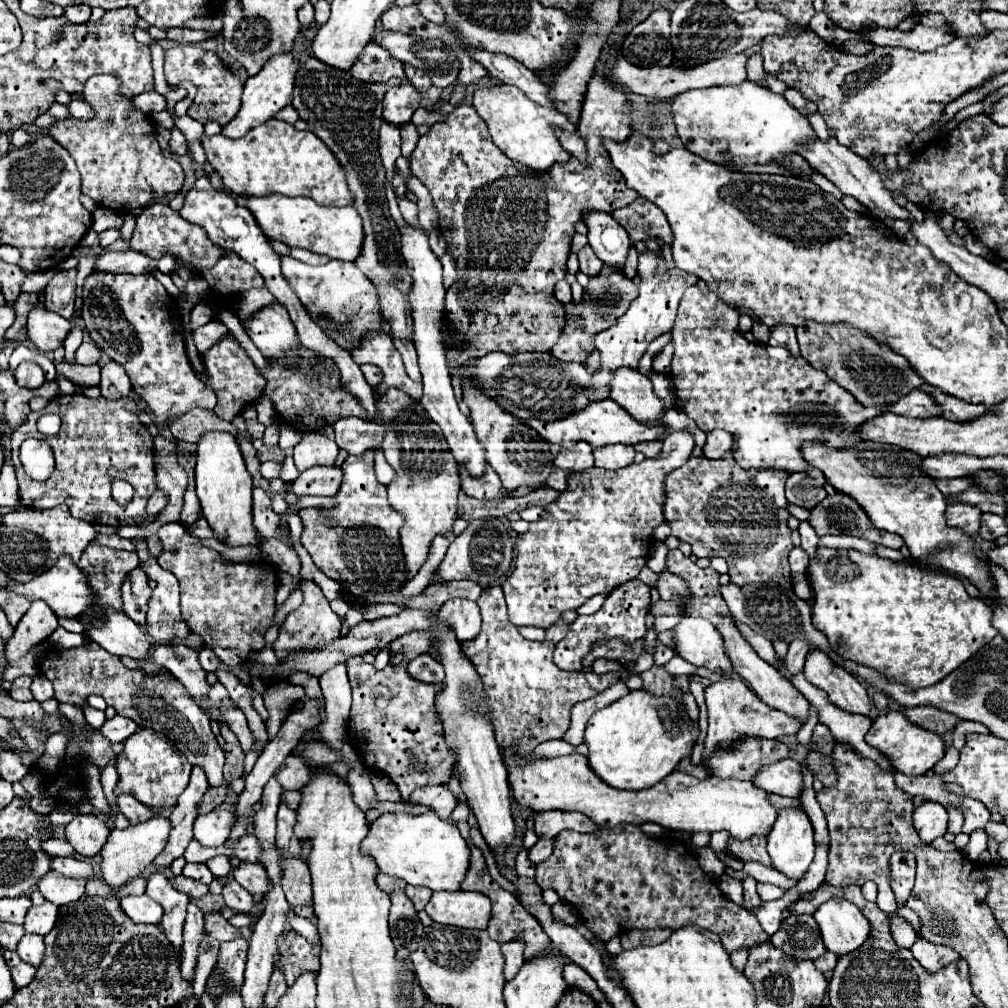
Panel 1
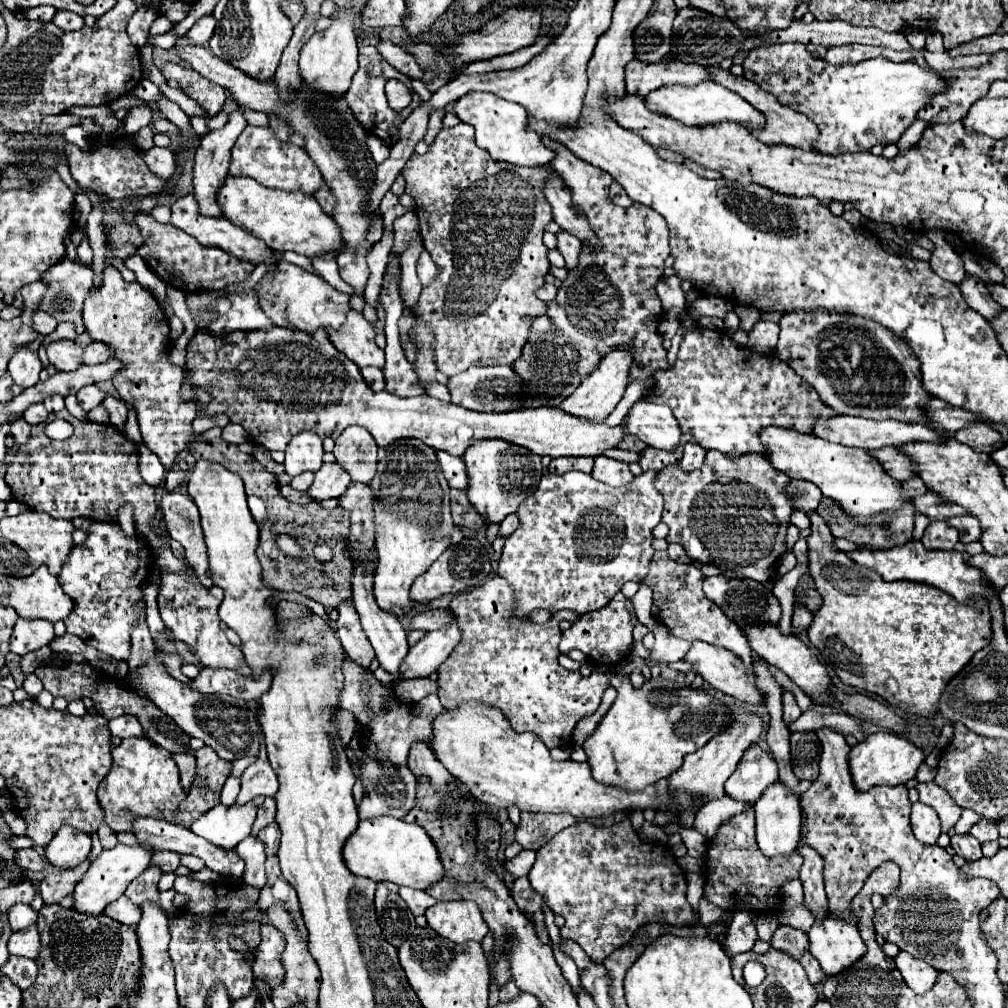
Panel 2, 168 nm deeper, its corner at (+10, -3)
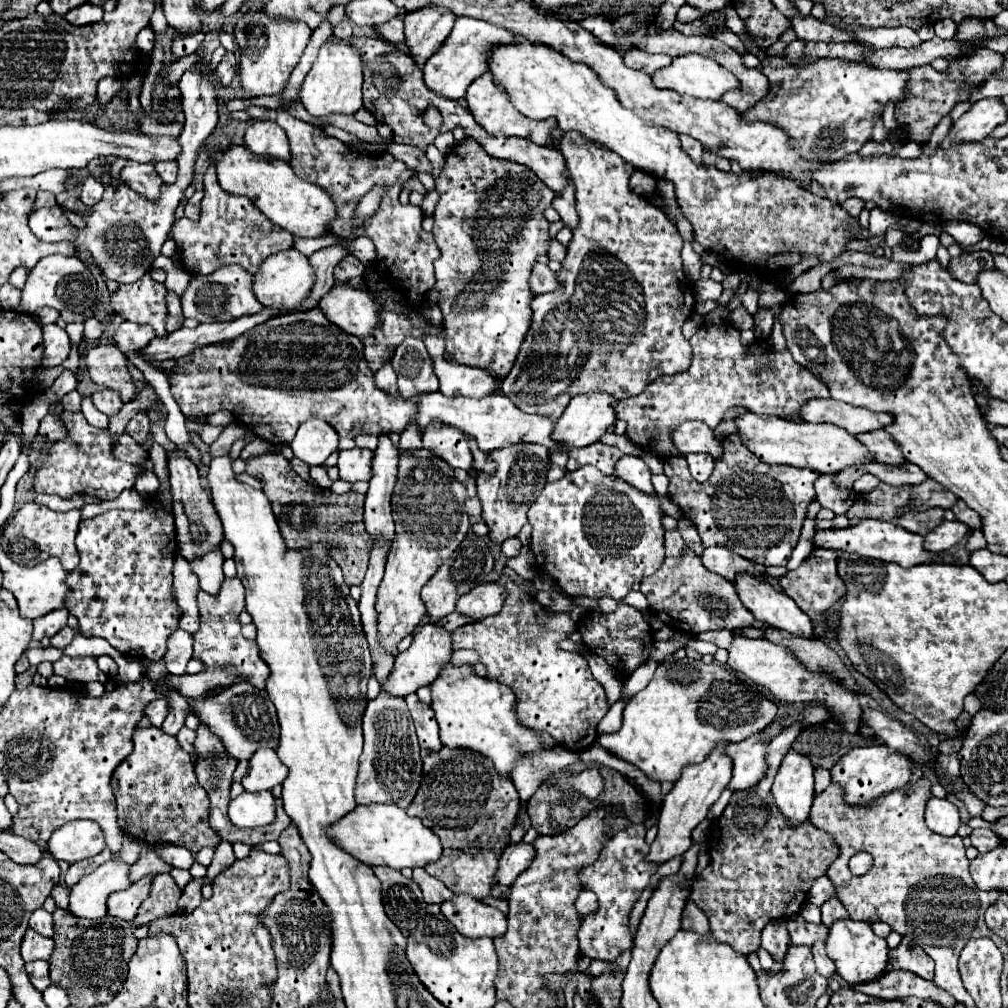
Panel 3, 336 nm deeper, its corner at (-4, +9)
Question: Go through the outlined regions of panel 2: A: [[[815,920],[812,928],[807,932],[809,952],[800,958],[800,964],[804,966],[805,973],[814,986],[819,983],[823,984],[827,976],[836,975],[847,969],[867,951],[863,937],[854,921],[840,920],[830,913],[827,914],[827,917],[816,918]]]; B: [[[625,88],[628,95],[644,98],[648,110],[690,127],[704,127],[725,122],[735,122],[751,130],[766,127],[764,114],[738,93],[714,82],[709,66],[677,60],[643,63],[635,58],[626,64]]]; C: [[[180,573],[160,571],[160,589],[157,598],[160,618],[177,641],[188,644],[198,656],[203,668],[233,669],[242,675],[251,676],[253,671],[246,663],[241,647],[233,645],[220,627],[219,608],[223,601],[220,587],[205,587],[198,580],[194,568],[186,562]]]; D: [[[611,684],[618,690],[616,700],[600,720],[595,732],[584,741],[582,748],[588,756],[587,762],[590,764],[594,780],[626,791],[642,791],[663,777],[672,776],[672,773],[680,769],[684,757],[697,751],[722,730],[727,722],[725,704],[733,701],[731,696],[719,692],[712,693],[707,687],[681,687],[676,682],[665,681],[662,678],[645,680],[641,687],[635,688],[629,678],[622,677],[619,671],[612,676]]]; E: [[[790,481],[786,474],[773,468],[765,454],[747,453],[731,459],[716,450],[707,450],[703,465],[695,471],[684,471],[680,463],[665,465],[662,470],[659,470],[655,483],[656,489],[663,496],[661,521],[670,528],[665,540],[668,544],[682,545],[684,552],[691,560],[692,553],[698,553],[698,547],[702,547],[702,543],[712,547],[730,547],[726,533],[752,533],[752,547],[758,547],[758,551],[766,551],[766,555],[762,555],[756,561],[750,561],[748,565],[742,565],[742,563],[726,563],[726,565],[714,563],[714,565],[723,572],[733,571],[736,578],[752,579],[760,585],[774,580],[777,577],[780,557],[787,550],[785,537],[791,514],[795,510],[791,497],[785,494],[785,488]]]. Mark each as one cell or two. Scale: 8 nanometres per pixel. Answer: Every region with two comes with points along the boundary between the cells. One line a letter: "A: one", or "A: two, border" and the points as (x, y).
A: two, border (808, 952), (819, 962), (826, 976)
B: two, border (712, 80), (703, 80), (691, 86), (681, 84), (662, 86), (655, 88), (644, 98)
C: one
D: one
E: one

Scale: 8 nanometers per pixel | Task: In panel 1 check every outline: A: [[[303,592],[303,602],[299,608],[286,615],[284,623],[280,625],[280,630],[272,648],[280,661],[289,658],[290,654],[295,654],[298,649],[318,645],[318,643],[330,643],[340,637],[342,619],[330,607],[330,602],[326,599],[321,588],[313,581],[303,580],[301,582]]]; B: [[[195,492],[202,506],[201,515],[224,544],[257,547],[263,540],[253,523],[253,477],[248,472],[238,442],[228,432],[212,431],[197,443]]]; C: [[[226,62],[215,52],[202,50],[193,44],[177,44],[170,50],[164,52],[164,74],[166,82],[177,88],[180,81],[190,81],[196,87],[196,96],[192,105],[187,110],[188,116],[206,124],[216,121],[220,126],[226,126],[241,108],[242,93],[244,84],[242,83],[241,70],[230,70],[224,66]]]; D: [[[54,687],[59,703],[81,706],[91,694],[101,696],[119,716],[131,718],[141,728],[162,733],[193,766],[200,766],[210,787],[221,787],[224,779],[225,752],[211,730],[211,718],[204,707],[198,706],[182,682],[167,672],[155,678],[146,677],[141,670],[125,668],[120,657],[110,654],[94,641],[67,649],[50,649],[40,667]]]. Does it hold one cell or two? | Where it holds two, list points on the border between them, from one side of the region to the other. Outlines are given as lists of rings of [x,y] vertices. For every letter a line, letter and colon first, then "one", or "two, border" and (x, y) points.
A: one
B: one
C: one
D: one

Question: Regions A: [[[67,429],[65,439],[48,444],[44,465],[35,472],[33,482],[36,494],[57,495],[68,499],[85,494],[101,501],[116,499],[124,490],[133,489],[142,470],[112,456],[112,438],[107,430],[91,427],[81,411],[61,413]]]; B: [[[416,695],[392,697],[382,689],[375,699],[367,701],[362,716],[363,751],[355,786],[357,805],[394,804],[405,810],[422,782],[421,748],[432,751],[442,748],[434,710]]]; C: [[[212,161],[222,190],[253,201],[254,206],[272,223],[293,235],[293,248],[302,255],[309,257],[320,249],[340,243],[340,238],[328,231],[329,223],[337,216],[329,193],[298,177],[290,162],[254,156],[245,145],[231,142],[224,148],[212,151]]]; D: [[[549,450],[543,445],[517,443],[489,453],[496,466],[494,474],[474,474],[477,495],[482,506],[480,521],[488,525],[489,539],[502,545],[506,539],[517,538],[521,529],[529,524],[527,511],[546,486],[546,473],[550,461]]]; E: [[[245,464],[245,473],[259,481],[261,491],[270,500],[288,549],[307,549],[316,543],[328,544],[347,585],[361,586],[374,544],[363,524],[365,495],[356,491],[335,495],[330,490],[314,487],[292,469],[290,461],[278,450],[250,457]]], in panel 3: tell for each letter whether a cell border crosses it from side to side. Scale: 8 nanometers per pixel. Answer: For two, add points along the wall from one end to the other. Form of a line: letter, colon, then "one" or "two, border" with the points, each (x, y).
A: one
B: two, border (405, 698), (407, 709), (414, 725), (416, 738), (421, 747)
C: two, border (327, 230), (322, 235), (316, 237), (294, 237)
D: one
E: one

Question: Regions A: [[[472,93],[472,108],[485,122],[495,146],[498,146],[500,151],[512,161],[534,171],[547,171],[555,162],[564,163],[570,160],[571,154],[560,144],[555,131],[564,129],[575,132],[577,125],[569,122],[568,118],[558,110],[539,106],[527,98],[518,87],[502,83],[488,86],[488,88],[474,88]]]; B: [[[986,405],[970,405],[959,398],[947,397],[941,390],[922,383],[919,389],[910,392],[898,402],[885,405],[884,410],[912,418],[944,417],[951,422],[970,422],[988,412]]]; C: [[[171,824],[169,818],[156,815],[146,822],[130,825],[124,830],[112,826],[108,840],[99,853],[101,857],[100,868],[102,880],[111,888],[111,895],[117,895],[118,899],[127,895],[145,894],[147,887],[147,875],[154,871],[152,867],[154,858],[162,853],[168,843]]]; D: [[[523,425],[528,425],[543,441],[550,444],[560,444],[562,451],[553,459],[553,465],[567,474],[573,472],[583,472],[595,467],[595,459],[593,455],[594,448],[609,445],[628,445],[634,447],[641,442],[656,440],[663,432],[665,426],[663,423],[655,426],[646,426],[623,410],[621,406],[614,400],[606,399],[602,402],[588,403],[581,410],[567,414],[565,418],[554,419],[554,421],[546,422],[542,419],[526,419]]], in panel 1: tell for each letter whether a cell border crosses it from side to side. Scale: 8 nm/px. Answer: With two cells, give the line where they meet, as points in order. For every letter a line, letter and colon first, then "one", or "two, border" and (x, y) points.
A: one
B: two, border (918, 389), (924, 389), (936, 400), (943, 416)
C: two, border (151, 866), (142, 874), (132, 878), (117, 894)
D: two, border (593, 448), (585, 441), (577, 441), (569, 448), (562, 449)

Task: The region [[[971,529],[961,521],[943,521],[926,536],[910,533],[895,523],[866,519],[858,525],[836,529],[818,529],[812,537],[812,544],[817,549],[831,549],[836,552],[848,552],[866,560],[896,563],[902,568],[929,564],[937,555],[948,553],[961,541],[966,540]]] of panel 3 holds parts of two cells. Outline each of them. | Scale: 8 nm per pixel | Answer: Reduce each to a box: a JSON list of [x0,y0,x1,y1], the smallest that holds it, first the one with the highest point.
[[812,519,938,568],[923,521,971,553]]

